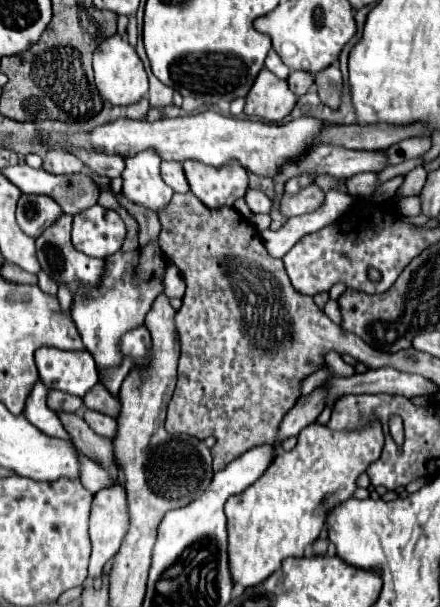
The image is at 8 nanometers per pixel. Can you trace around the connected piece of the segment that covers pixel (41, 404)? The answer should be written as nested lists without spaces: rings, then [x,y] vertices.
[[[38,379],[28,401],[26,401],[26,409],[24,409],[24,415],[38,427],[42,429],[46,435],[50,437],[58,437],[58,439],[66,439],[72,443],[68,431],[64,431],[58,415],[54,415],[54,411],[50,411],[46,407],[46,395],[48,395],[48,387]]]

